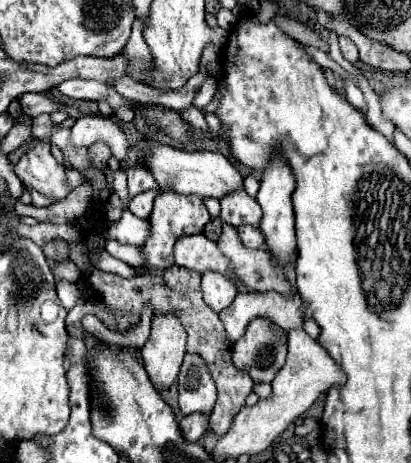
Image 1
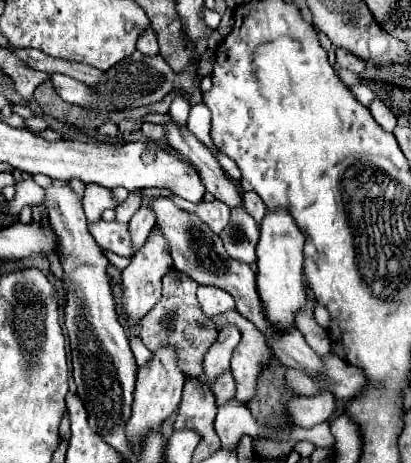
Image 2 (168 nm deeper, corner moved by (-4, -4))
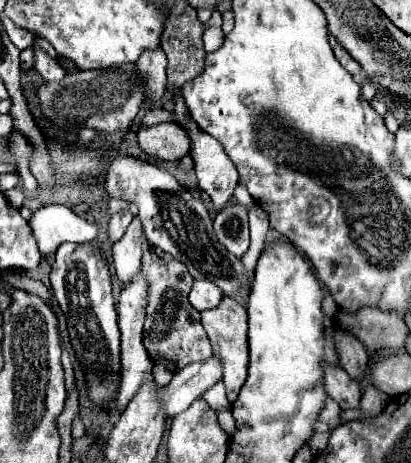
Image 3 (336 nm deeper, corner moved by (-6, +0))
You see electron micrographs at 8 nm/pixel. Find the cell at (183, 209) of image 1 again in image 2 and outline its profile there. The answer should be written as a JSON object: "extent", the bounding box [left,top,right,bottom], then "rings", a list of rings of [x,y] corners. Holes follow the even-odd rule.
{"extent":[122,230,172,336],"rings":[[[152,230],[148,244],[144,244],[144,248],[130,258],[128,268],[122,270],[122,310],[126,322],[132,326],[132,336],[136,336],[136,326],[146,316],[146,312],[150,312],[152,306],[160,300],[160,290],[162,290],[160,284],[168,268],[172,268],[172,258],[168,256],[168,244],[164,244],[164,240],[160,240],[160,236],[156,236],[156,232]]]}

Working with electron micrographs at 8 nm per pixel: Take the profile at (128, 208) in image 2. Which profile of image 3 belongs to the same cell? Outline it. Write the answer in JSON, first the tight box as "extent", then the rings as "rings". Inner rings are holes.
{"extent":[108,210,134,242],"rings":[[[120,210],[120,212],[112,214],[110,224],[108,224],[108,236],[110,236],[110,242],[116,242],[116,240],[122,238],[122,234],[126,232],[128,224],[132,222],[132,218],[134,218],[134,216],[132,216],[132,212],[128,212],[128,210]]]}

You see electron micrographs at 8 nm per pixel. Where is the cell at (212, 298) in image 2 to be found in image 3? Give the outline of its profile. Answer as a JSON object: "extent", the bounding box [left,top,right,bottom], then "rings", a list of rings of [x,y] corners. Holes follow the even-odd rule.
{"extent":[190,280,224,312],"rings":[[[196,280],[190,290],[190,304],[202,312],[208,308],[216,308],[222,296],[224,292],[216,284],[210,284],[210,280]]]}

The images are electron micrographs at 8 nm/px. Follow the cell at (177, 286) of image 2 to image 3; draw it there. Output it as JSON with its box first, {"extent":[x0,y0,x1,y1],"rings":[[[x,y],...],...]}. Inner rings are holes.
{"extent":[144,244,212,372],"rings":[[[148,244],[144,248],[144,270],[150,278],[150,308],[146,316],[144,346],[154,362],[160,362],[170,372],[182,370],[190,364],[190,354],[196,354],[196,361],[205,361],[212,356],[212,346],[206,330],[200,324],[200,312],[188,302],[188,294],[194,278],[188,268],[174,258],[164,260],[166,252],[158,246]]]}

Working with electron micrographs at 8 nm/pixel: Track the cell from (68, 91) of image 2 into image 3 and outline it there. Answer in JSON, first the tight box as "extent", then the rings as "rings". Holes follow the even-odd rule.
{"extent":[34,48,68,82],"rings":[[[34,48],[34,60],[36,60],[34,68],[40,72],[40,76],[42,76],[46,82],[58,82],[58,80],[62,80],[62,78],[68,74],[58,60],[50,58],[50,56],[48,56],[44,50],[40,50],[40,48]]]}

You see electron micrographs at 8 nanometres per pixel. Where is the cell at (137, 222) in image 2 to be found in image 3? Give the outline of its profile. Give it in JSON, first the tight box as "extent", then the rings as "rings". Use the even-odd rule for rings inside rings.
{"extent":[112,218,146,284],"rings":[[[134,218],[122,240],[118,240],[112,248],[114,268],[122,284],[130,282],[130,278],[140,270],[142,240],[146,240],[146,234],[142,232],[142,222]]]}

